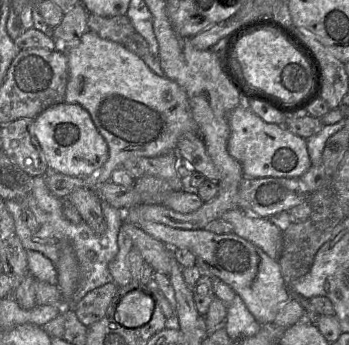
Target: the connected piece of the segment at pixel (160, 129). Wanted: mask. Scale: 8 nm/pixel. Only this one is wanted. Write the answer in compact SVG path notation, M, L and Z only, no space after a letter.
M86 31L79 43L66 52L68 64L68 83L64 103L78 104L90 114L91 119L108 146L106 162L87 176L70 176L48 170L44 176L49 191L58 198L67 196L78 188L94 190L108 182L111 173L122 163L133 157L155 157L170 151L176 151L179 139L188 132L199 135L186 92L166 76L158 76L144 63L142 58L126 49L123 44L102 39L97 34Z

